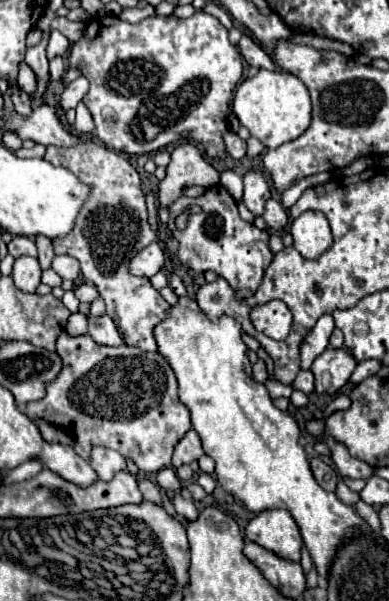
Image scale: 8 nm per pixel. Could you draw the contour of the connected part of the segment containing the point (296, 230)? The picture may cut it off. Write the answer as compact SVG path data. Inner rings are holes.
M311 210L303 212L297 220L293 220L291 236L295 240L293 246L307 260L319 258L333 244L327 218L321 212L311 212Z

